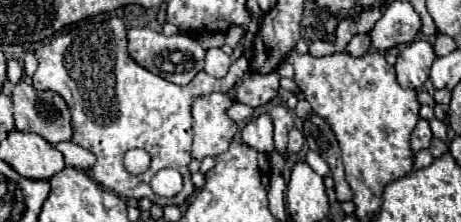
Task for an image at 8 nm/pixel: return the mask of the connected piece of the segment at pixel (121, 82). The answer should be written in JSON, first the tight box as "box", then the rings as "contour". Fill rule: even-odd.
{"box":[33,16,249,206],"contour":[[[115,16],[115,18],[103,20],[103,22],[93,22],[93,20],[81,20],[81,22],[85,22],[85,24],[71,26],[69,32],[53,38],[49,44],[41,46],[35,52],[35,56],[39,60],[39,68],[33,76],[33,86],[39,90],[55,90],[65,98],[67,106],[71,108],[71,116],[73,116],[71,142],[91,150],[97,156],[97,164],[89,172],[89,176],[93,180],[97,180],[105,188],[111,188],[117,194],[123,194],[125,198],[135,198],[135,200],[149,198],[151,202],[159,204],[159,206],[183,206],[187,202],[187,198],[195,192],[195,188],[191,184],[191,172],[187,168],[191,162],[191,138],[193,138],[193,134],[191,134],[191,100],[195,96],[203,96],[203,94],[227,92],[231,88],[231,84],[235,84],[235,80],[245,70],[249,70],[249,60],[245,60],[243,56],[239,60],[235,60],[225,78],[213,78],[213,76],[207,76],[207,72],[199,72],[187,86],[175,86],[157,74],[151,74],[149,70],[139,66],[129,56],[127,28],[125,28],[123,18]],[[131,148],[143,148],[151,156],[151,166],[139,176],[127,172],[127,168],[123,166],[123,156]],[[163,168],[175,168],[183,176],[183,190],[173,198],[157,196],[157,194],[153,194],[153,190],[149,186],[149,180],[153,178],[153,174]]]}

